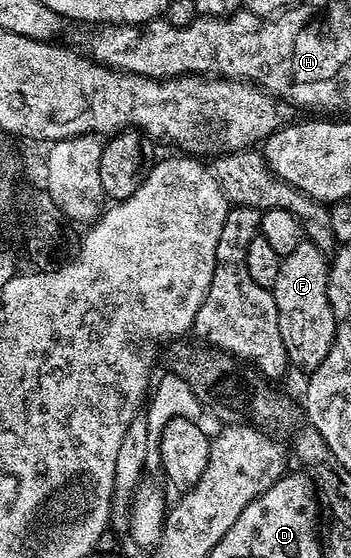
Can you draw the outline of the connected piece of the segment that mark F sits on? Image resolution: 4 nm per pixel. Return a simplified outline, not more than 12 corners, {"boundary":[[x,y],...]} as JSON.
{"boundary":[[309,242],[274,286],[290,367],[325,362],[335,337],[328,257]]}

